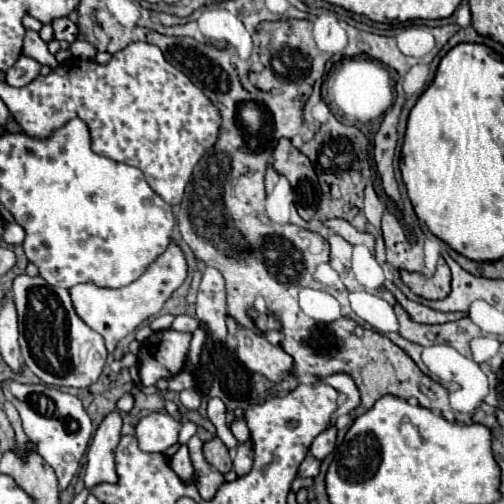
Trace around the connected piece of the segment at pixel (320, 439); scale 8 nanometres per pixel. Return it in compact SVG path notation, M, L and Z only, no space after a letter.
M331 425L329 429L325 429L321 435L315 437L315 441L311 443L311 453L319 459L325 459L329 453L333 453L335 449L335 441L337 441L337 427Z

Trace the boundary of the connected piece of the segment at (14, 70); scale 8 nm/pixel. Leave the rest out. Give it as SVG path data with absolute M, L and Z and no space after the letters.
M21 55L17 59L17 63L7 69L7 75L5 75L5 81L11 85L11 87L25 87L29 85L41 71L41 63L35 61L33 57L27 57L27 55Z

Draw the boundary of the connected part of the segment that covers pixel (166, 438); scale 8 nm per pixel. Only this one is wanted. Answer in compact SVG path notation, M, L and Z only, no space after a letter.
M167 411L149 413L137 423L137 441L139 449L147 453L163 453L173 443L177 443L181 423L171 417Z

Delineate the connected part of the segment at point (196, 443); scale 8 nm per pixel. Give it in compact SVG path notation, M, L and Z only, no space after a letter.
M193 435L189 439L189 455L191 455L191 461L194 468L194 476L197 477L197 487L199 487L199 493L205 501L209 501L219 485L223 483L223 475L213 469L203 457L203 441L199 439L199 435Z

